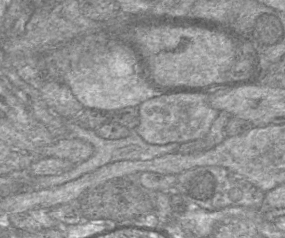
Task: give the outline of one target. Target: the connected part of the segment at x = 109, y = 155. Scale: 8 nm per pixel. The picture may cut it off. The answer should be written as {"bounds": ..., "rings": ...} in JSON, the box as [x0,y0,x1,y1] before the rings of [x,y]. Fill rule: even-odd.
{"bounds":[30,121,180,190],"rings":[[[66,121],[65,137],[77,138],[90,143],[94,148],[93,155],[88,160],[74,165],[71,170],[65,173],[54,176],[32,177],[32,181],[30,181],[30,190],[47,189],[65,184],[109,163],[123,160],[149,160],[165,154],[176,153],[179,151],[180,147],[180,144],[178,143],[169,143],[165,145],[147,143],[135,131],[130,131],[129,135],[125,138],[115,140],[103,139],[99,137],[94,130],[83,128],[76,121]]]}

